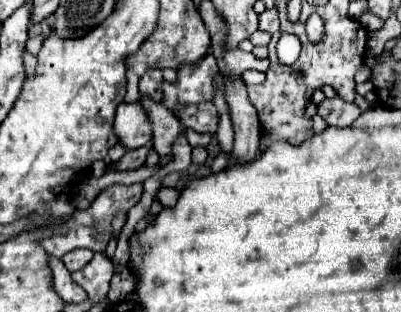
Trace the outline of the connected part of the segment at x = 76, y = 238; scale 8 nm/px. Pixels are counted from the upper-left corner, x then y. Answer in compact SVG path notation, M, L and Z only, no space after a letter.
M131 184L131 186L109 186L105 192L101 192L95 202L87 208L87 210L77 210L73 214L73 218L65 220L65 222L59 222L59 226L67 226L69 232L67 236L53 236L53 238L47 238L43 242L43 248L55 256L55 258L61 258L65 256L67 252L75 250L75 248L91 248L93 252L105 252L109 240L113 238L113 228L111 228L111 220L113 216L119 212L119 210L129 210L133 208L139 200L141 200L141 194L143 194L143 184Z

